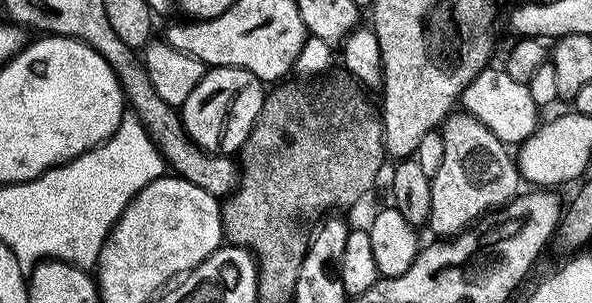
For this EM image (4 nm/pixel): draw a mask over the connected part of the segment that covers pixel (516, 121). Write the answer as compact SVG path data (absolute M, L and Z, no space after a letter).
M486 68L477 75L475 81L466 88L461 98L464 110L485 124L495 136L508 147L519 147L537 132L541 120L541 107L533 99L531 88L511 79L503 69Z

